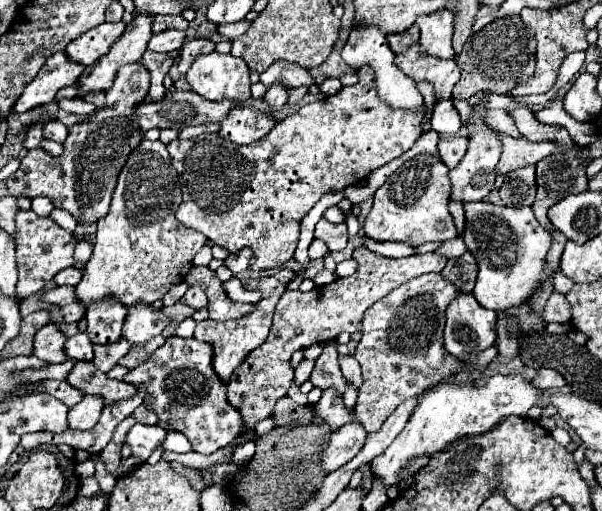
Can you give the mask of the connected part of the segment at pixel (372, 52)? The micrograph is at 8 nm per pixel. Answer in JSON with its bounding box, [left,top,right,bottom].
[341,27,425,113]

